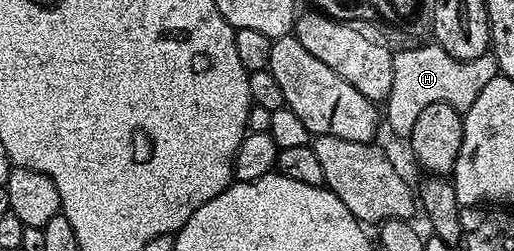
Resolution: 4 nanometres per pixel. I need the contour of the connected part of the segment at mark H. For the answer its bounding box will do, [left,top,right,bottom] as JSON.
[382,44,498,139]

